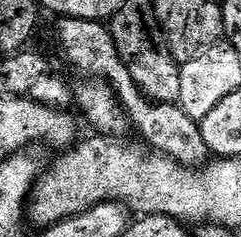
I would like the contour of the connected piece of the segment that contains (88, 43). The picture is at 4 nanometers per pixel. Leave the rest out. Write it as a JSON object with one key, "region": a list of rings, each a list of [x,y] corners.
{"region":[[[62,18],[58,26],[58,40],[67,58],[83,75],[101,78],[114,91],[127,121],[138,130],[145,142],[157,153],[166,154],[178,163],[195,168],[209,161],[210,153],[204,142],[201,125],[191,120],[182,108],[175,104],[159,104],[148,100],[135,84],[128,68],[120,60],[109,27],[102,22],[83,18]]]}

